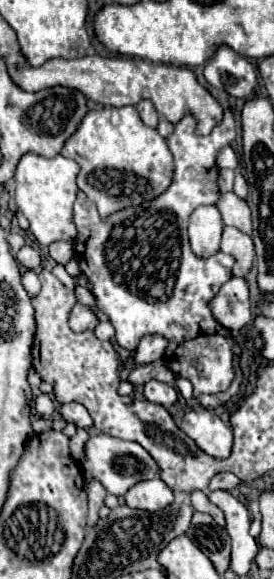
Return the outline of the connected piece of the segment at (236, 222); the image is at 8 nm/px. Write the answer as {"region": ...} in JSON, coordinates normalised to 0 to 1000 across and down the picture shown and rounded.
{"region":[[[821,332],[807,335],[792,356],[807,359],[821,390],[858,390],[894,404],[916,404],[916,363],[894,345],[865,342],[850,332]]]}

